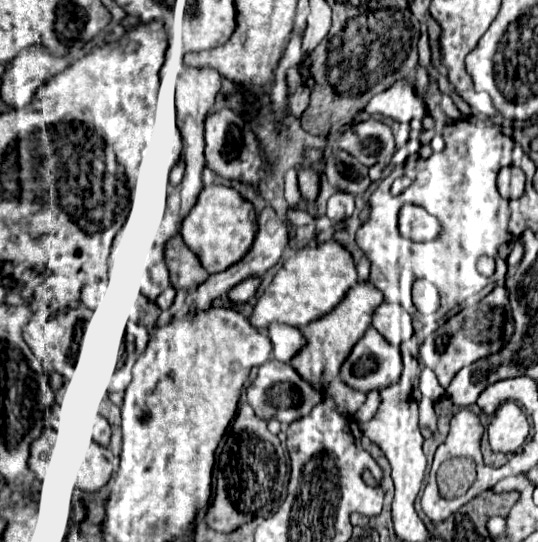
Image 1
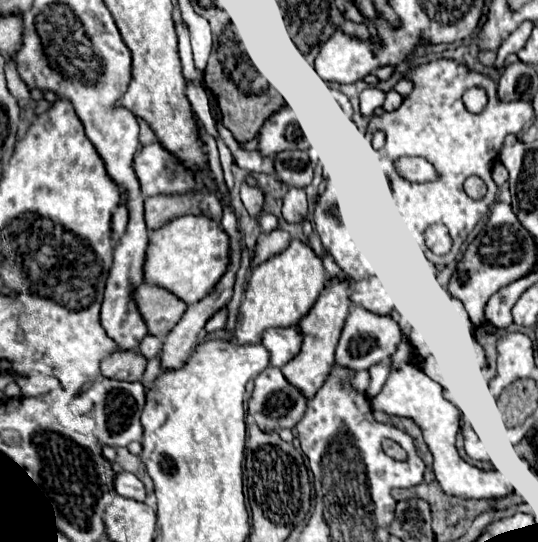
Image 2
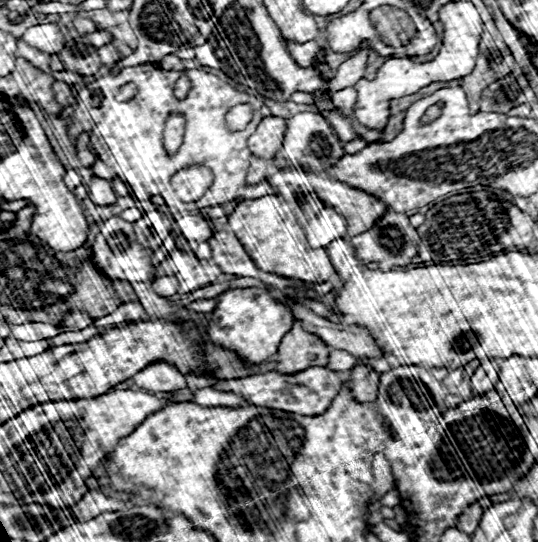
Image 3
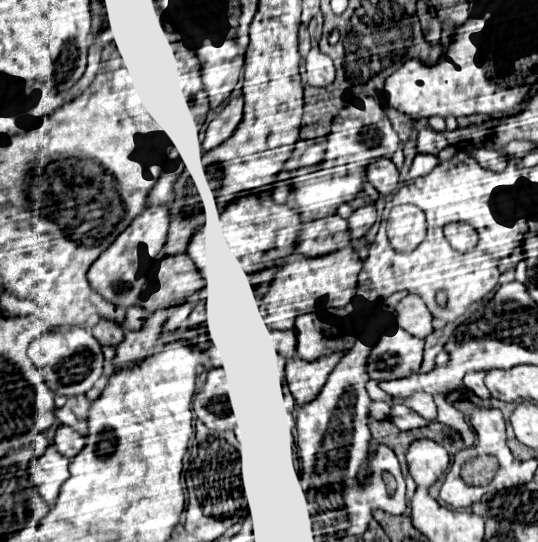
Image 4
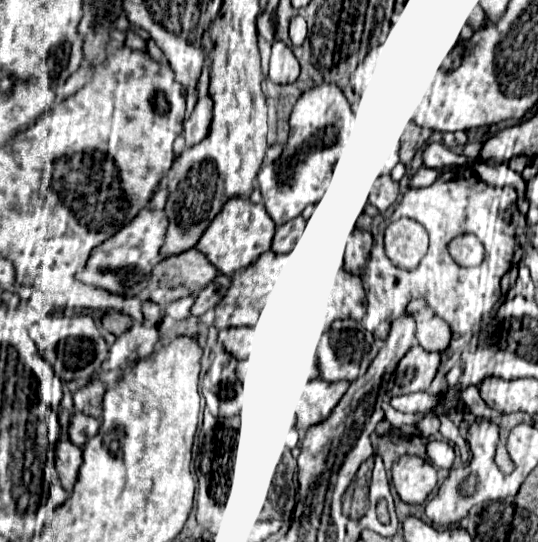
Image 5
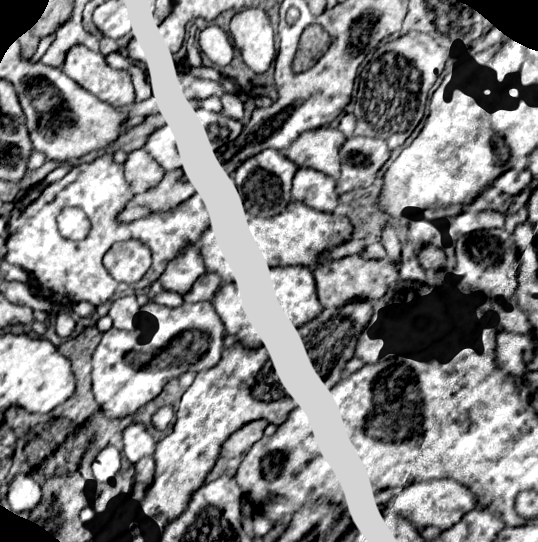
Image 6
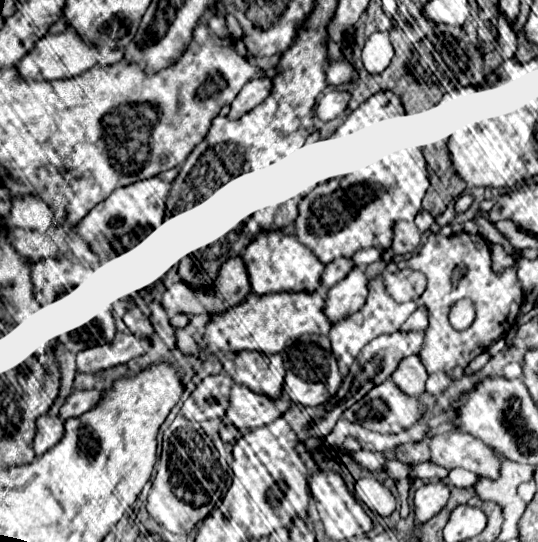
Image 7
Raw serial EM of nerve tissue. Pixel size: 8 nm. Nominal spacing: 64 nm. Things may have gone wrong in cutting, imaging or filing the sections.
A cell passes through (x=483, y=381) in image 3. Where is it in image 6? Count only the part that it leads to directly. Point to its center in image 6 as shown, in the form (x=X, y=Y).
(x=511, y=182)

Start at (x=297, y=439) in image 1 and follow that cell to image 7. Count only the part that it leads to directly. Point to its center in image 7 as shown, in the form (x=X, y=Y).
(x=263, y=457)

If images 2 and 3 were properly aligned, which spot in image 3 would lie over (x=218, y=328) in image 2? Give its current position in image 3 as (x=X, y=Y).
(x=315, y=299)

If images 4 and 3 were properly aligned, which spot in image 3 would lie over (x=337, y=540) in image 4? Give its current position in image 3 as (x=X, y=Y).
(x=514, y=133)

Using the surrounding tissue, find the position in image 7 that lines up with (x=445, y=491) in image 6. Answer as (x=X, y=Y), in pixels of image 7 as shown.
(x=58, y=66)

